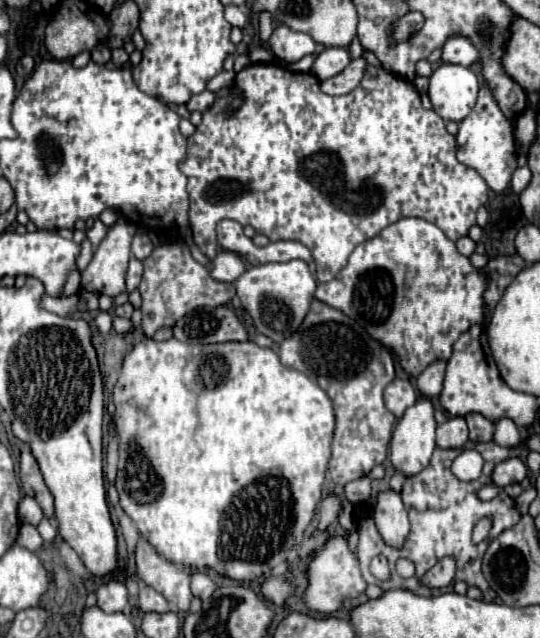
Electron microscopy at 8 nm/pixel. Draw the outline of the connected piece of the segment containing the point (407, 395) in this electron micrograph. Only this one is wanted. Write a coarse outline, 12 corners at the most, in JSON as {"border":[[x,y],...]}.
{"border":[[394,379],[384,389],[384,403],[400,419],[416,403],[408,379]]}

